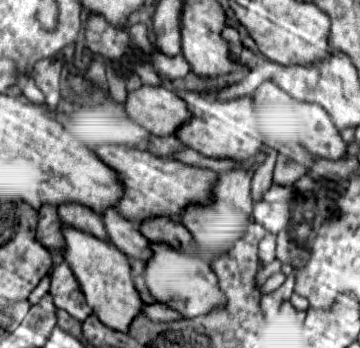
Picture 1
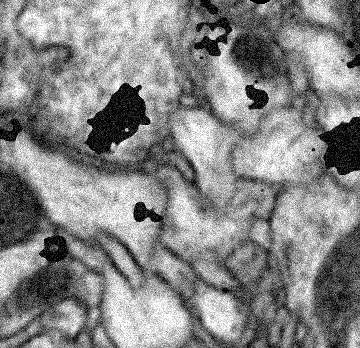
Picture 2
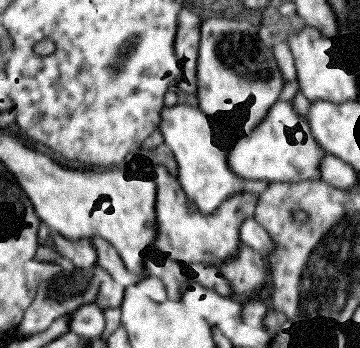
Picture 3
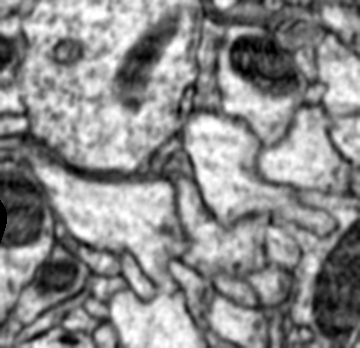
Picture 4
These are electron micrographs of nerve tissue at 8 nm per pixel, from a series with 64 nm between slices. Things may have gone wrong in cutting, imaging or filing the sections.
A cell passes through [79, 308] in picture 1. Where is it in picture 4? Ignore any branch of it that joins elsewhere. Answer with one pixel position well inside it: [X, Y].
[104, 288]

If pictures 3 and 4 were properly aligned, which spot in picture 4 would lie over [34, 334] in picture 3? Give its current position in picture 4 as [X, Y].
[18, 329]

